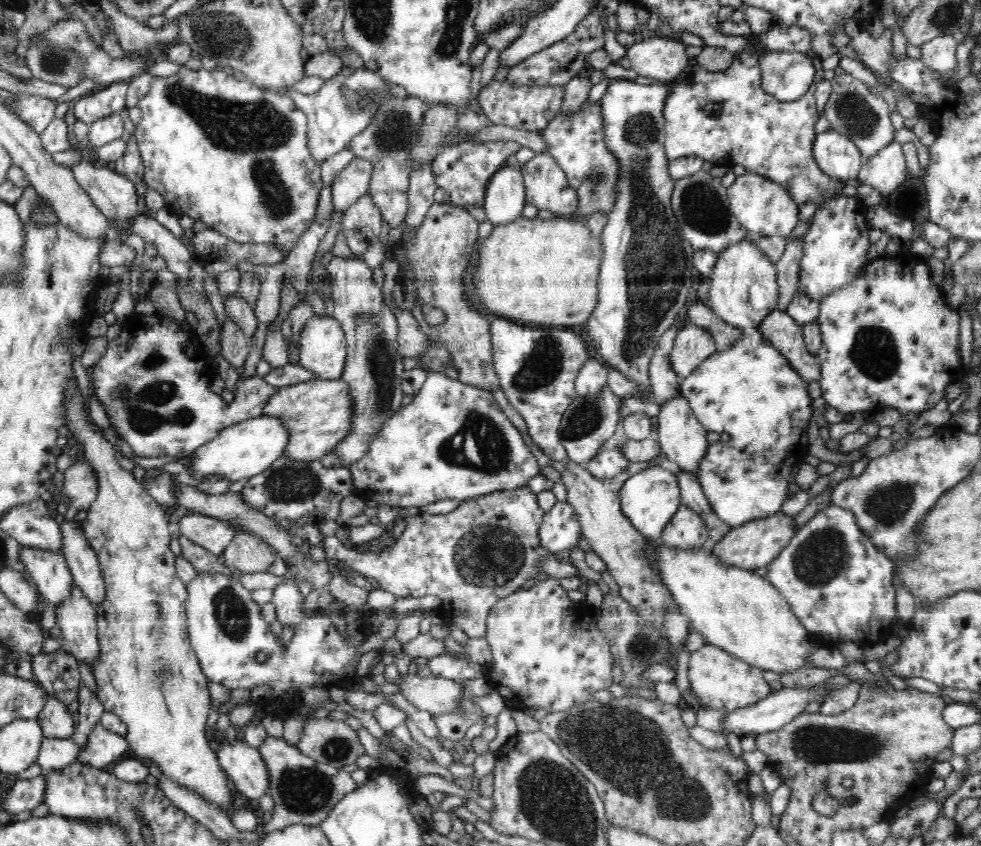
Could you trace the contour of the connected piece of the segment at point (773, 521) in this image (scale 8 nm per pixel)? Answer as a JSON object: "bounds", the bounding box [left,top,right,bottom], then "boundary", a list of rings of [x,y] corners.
{"bounds":[710,511,797,571],"boundary":[[[782,511],[775,512],[772,516],[759,518],[745,522],[742,526],[731,528],[730,532],[718,540],[710,549],[722,563],[738,568],[754,571],[761,566],[768,566],[774,560],[786,544],[792,540],[797,533],[796,520],[794,515],[786,515]]]}

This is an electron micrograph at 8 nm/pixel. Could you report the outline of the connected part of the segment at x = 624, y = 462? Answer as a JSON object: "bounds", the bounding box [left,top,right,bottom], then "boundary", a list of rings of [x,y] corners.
{"bounds":[586,441,632,479],"boundary":[[[623,441],[616,446],[602,448],[602,451],[593,456],[586,464],[586,470],[598,479],[607,479],[620,474],[623,470],[632,469],[628,459],[622,453]]]}

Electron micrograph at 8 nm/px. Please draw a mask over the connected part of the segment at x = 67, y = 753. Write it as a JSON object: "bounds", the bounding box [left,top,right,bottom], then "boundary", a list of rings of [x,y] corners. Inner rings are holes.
{"bounds":[38,738,81,770],"boundary":[[[43,738],[38,763],[42,770],[60,770],[74,761],[78,761],[81,748],[72,738]]]}

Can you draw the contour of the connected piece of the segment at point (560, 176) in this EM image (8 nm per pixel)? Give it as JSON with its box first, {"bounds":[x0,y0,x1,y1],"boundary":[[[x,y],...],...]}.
{"bounds":[521,154,579,217],"boundary":[[[535,154],[534,158],[521,166],[521,174],[526,190],[527,204],[536,206],[539,211],[545,210],[554,213],[557,217],[570,217],[575,214],[579,206],[579,197],[569,185],[566,174],[561,166],[548,154]]]}

